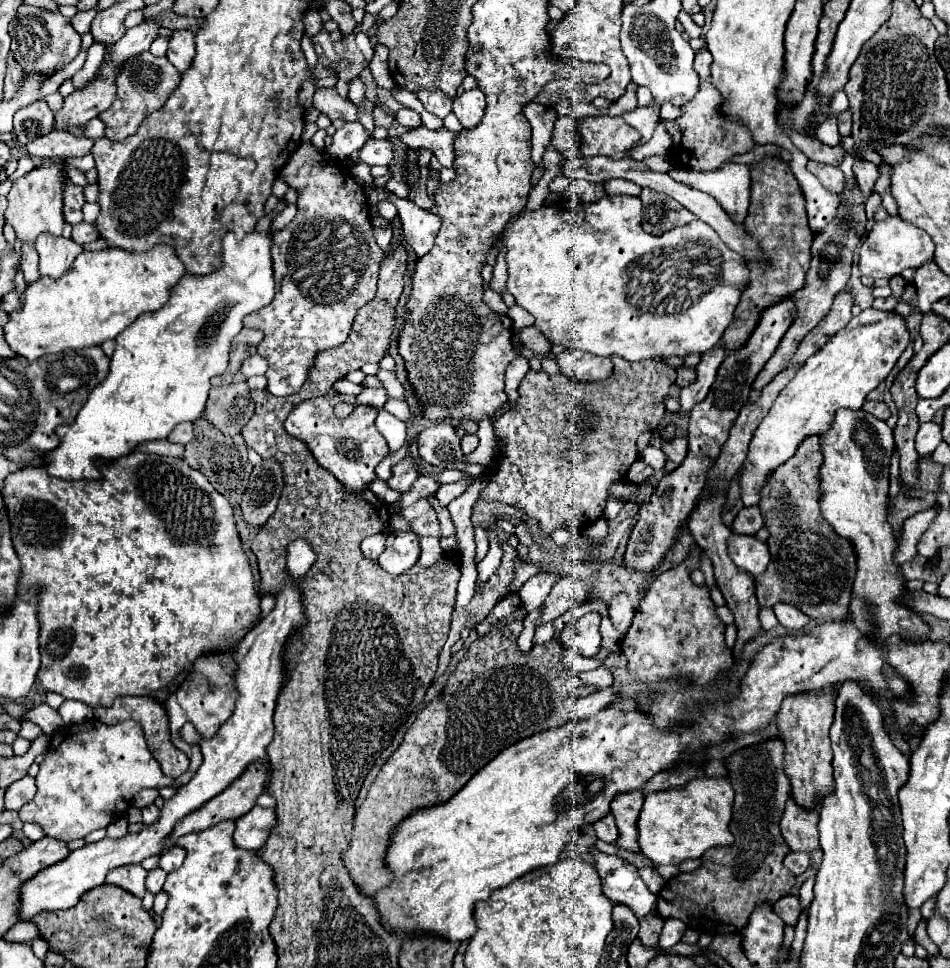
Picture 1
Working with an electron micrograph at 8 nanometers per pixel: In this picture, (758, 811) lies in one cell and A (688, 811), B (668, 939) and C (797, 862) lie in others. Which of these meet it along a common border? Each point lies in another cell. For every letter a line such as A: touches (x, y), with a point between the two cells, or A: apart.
A: touches (729, 822)
B: touches (677, 919)
C: touches (787, 866)

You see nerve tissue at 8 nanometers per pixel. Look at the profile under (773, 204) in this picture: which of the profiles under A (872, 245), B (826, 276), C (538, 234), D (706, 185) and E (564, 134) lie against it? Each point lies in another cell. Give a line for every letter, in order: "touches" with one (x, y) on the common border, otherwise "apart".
A: apart
B: touches (809, 264)
C: touches (738, 301)
D: touches (749, 194)
E: apart

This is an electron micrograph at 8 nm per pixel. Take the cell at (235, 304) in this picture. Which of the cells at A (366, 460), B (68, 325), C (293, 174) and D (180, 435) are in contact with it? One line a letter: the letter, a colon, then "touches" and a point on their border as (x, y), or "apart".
A: apart
B: touches (154, 309)
C: touches (273, 279)
D: touches (177, 424)

